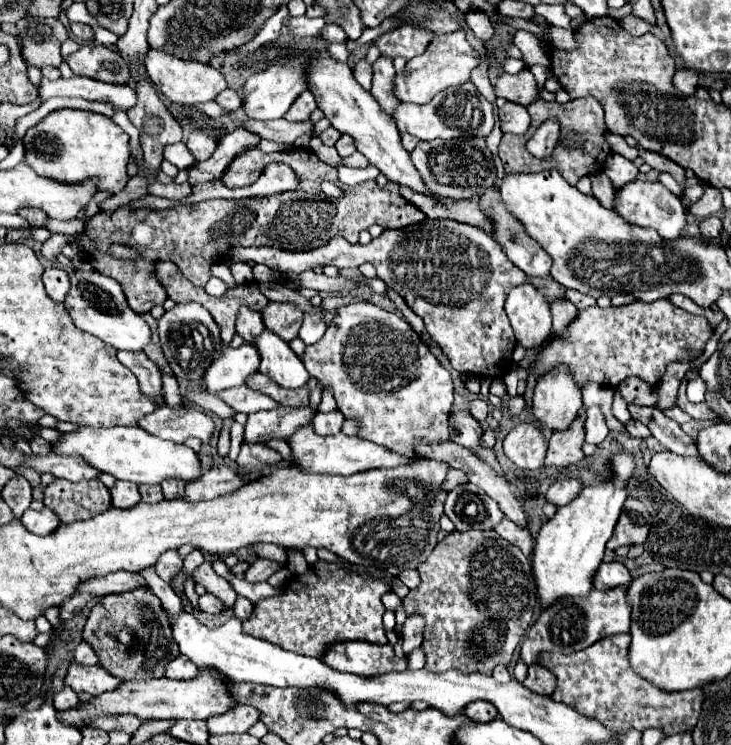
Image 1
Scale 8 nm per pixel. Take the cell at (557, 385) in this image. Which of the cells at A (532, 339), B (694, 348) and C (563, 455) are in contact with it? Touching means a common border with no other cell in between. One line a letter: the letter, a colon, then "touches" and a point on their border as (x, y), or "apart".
A: apart
B: touches (568, 372)
C: touches (572, 422)

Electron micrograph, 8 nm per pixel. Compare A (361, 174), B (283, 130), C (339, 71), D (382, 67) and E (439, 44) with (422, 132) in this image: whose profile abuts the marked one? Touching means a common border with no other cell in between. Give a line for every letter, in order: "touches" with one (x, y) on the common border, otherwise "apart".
A: apart
B: apart
C: touches (396, 126)
D: touches (396, 109)
E: touches (435, 94)

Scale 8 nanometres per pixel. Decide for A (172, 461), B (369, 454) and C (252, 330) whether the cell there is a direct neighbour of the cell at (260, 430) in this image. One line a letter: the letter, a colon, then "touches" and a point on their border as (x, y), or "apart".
A: apart
B: touches (298, 430)
C: apart

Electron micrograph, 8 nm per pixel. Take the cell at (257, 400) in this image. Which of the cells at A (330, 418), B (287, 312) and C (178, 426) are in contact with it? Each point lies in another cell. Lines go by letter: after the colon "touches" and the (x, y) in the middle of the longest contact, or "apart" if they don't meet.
A: apart
B: apart
C: apart

